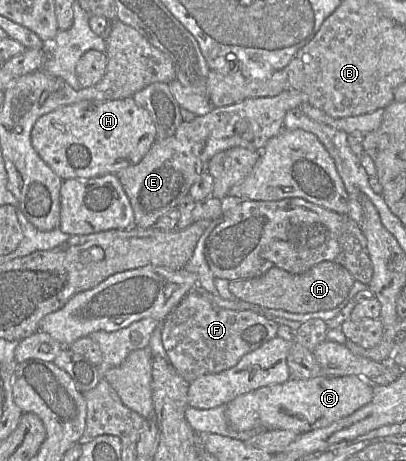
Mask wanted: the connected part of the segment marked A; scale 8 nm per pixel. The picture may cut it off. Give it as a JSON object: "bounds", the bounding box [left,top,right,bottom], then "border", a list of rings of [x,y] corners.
{"bounds":[228,261,354,313],"border":[[[322,261],[301,274],[273,267],[255,278],[231,280],[228,289],[236,299],[263,308],[281,309],[291,313],[312,313],[338,306],[347,297],[354,282],[351,273],[342,265]]]}

